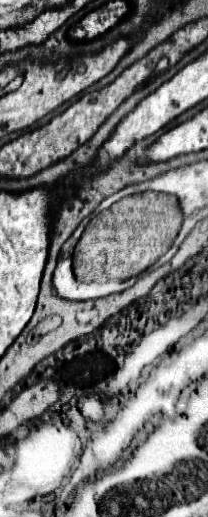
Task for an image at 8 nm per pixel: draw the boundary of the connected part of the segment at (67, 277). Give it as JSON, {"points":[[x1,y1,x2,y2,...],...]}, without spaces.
{"points":[[65,254,59,256,57,268,53,272,53,290,59,298,73,300,73,302,83,302,83,300,95,298,95,282,83,284,77,278,73,278,73,268,71,268,69,256,65,256]]}

